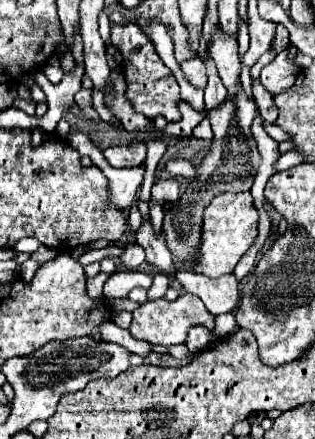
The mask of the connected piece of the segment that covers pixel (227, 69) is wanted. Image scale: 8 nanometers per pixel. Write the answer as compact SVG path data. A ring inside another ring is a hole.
M217 30L209 48L219 76L229 90L229 94L235 94L237 90L237 78L239 78L239 58L237 58L237 38L223 38L223 32Z

